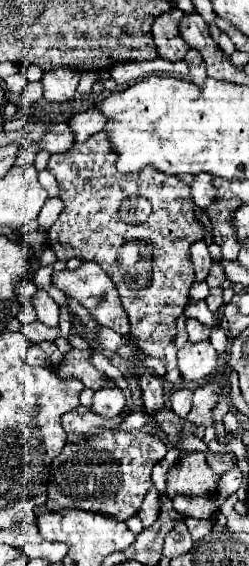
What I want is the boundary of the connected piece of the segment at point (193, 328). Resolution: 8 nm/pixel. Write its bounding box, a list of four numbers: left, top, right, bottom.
[186,318,210,342]

